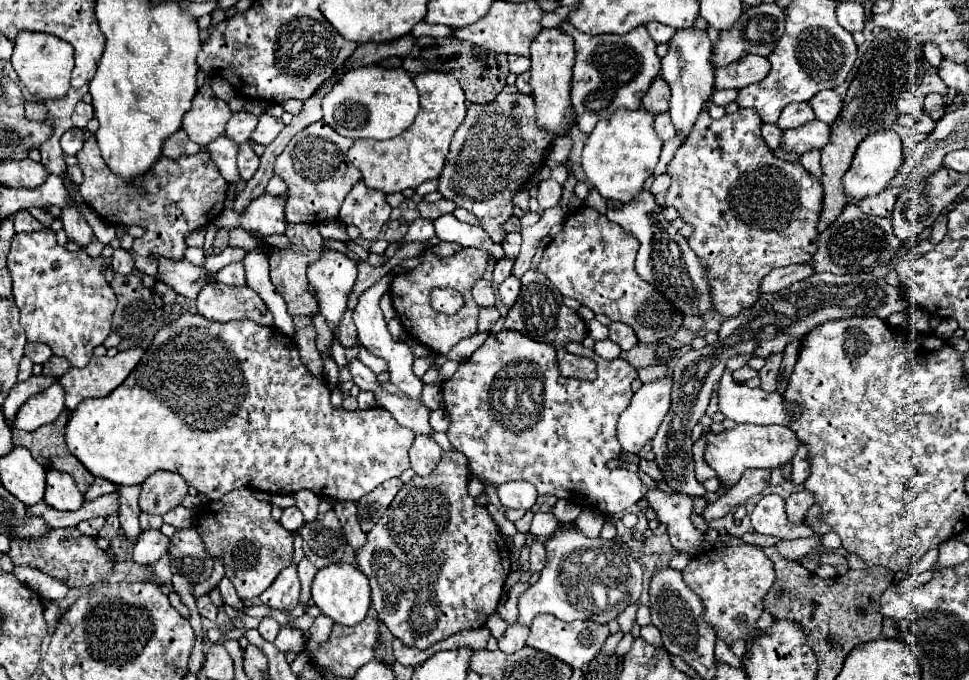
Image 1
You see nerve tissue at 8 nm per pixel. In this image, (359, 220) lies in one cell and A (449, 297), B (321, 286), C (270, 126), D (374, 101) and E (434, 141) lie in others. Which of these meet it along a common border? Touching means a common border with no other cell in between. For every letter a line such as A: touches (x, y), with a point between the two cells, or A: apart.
A: apart
B: apart
C: apart
D: apart
E: touches (373, 189)

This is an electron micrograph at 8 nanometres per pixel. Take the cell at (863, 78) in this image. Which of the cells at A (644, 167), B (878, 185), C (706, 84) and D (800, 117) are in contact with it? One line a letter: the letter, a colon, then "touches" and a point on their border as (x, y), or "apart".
A: apart
B: touches (852, 159)
C: apart
D: apart

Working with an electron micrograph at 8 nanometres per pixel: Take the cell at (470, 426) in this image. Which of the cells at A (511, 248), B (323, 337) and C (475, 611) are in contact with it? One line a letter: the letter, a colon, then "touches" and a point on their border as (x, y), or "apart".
A: apart
B: apart
C: touches (466, 458)

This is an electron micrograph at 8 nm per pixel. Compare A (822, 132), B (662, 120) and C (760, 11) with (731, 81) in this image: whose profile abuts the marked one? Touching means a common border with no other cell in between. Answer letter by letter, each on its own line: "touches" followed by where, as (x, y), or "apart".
A: apart
B: apart
C: touches (741, 57)

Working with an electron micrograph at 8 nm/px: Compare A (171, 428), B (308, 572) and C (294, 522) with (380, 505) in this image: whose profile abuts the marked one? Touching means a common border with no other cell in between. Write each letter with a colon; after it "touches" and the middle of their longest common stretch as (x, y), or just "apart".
A: touches (376, 487)
B: apart
C: apart

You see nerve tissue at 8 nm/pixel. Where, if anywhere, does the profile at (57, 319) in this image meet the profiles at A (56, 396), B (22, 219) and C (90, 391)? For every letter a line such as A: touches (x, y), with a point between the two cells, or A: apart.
A: apart
B: touches (29, 232)
C: touches (84, 365)

